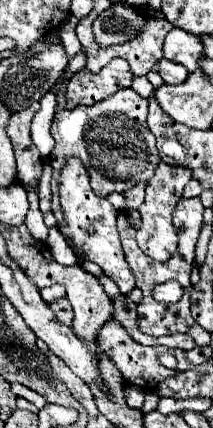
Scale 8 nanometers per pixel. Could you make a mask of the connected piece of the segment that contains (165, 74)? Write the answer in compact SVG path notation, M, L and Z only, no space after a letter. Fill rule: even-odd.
M162 58L160 64L158 64L158 74L162 76L162 80L166 84L180 84L180 82L186 80L188 70L184 70L184 66L180 66L176 62L170 62L170 60Z

